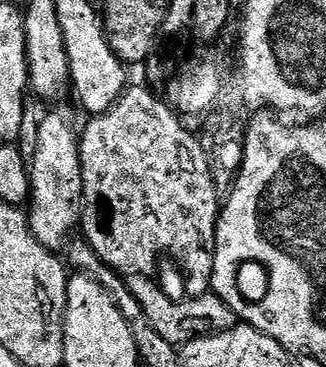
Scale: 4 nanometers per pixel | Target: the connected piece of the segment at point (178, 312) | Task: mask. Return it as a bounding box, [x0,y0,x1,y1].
[126,274,237,345]

